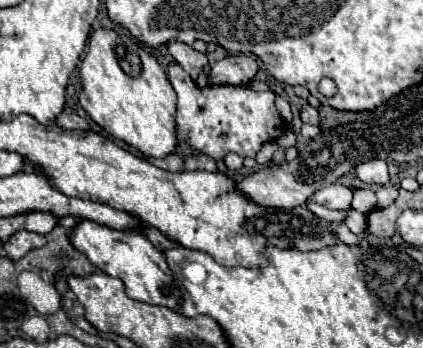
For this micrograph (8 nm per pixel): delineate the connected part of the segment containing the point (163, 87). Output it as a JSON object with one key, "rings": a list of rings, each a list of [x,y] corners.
{"rings":[[[97,28],[89,40],[89,50],[81,64],[81,82],[83,90],[79,94],[79,104],[109,136],[123,140],[127,146],[151,158],[167,158],[169,154],[175,152],[179,144],[175,122],[177,94],[173,92],[173,86],[169,84],[165,70],[147,50],[143,50],[143,46],[137,44],[135,38],[131,38],[125,32]]]}

